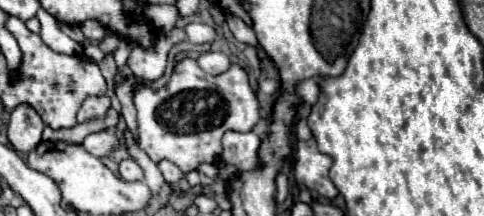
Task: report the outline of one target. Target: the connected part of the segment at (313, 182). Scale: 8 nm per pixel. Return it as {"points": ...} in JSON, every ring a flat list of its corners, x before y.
{"points":[[314,139,296,143,294,177,298,185,306,185,310,191,316,191,326,199,334,199,338,195,338,189,328,177,330,165,332,165,332,159,318,151,318,145]]}

